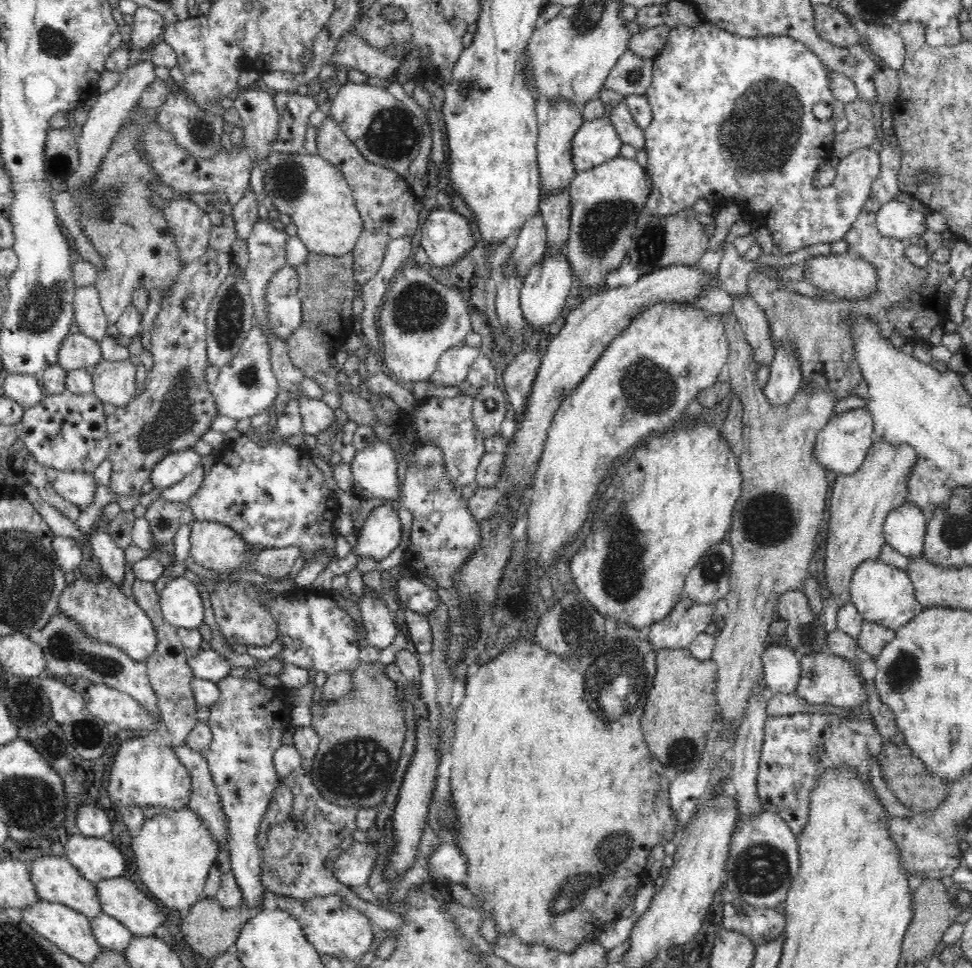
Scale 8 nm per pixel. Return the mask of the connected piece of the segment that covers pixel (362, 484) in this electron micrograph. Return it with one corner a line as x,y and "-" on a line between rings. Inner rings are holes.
377,438
372,446
357,450
350,464
357,498
399,501
398,460
390,444

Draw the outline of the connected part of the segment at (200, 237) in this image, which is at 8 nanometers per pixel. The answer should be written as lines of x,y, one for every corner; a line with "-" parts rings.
181,197
170,200
169,205
161,211
174,233
181,265
186,266
188,262
204,256
213,226
209,214
198,204

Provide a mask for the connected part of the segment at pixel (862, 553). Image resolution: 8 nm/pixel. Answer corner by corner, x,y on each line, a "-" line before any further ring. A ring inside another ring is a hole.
873,441
862,466
854,474
836,477
828,513
824,577
828,592
833,594
840,607
851,602
849,586
856,567
879,559
882,546
886,543
884,522
892,510
905,502
914,464
916,451
909,444
892,445
886,441

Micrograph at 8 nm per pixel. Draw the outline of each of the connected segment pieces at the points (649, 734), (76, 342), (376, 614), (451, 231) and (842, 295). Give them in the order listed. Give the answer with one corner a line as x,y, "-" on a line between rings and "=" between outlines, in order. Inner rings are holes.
662,649
657,652
656,656
656,676
652,684
652,690
648,692
643,715
642,715
642,732
650,754
660,760
667,768
674,773
688,772
694,770
700,764
704,756
708,733
713,725
717,714
718,705
716,704
716,661
712,658
700,661
692,656
690,649
=
70,333
62,342
57,362
67,371
86,369
92,373
94,366
102,360
102,351
98,341
82,333
=
362,592
358,605
362,614
360,629
364,642
380,650
388,648
398,635
398,628
384,600
=
452,209
429,212
421,225
421,245
436,268
448,268
478,246
472,224
=
851,252
844,254
816,255
804,260
804,273
810,283
829,293
829,301
842,299
860,300
872,294
877,288
878,273
872,263
865,261
862,257
855,256

